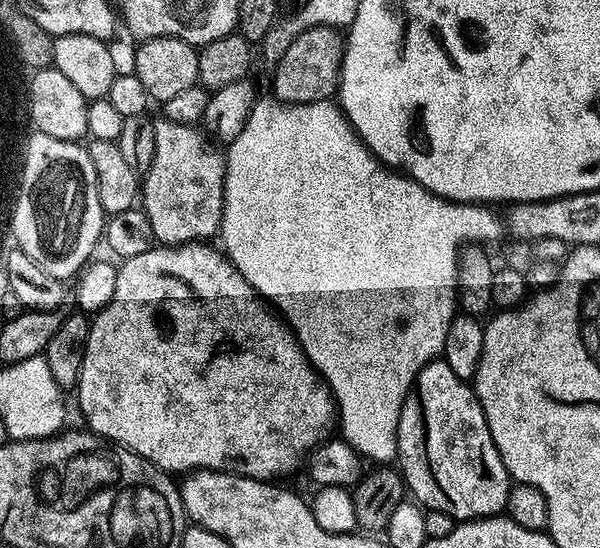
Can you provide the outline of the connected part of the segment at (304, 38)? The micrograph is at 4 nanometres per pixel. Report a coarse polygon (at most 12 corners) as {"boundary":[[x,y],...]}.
{"boundary":[[299,33],[272,73],[271,96],[327,101],[340,88],[346,37]]}

